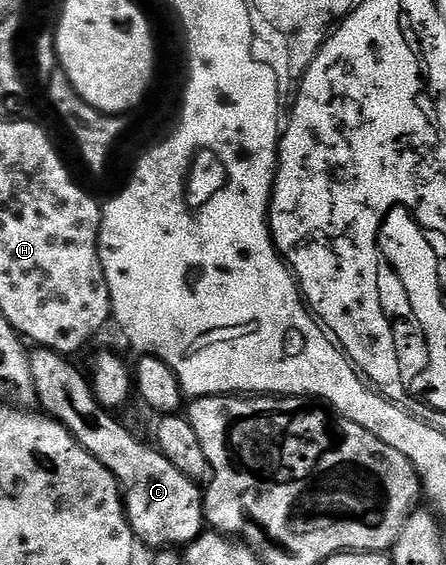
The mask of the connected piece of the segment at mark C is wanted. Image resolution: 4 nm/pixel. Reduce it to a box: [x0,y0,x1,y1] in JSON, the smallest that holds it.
[29,347,204,549]

